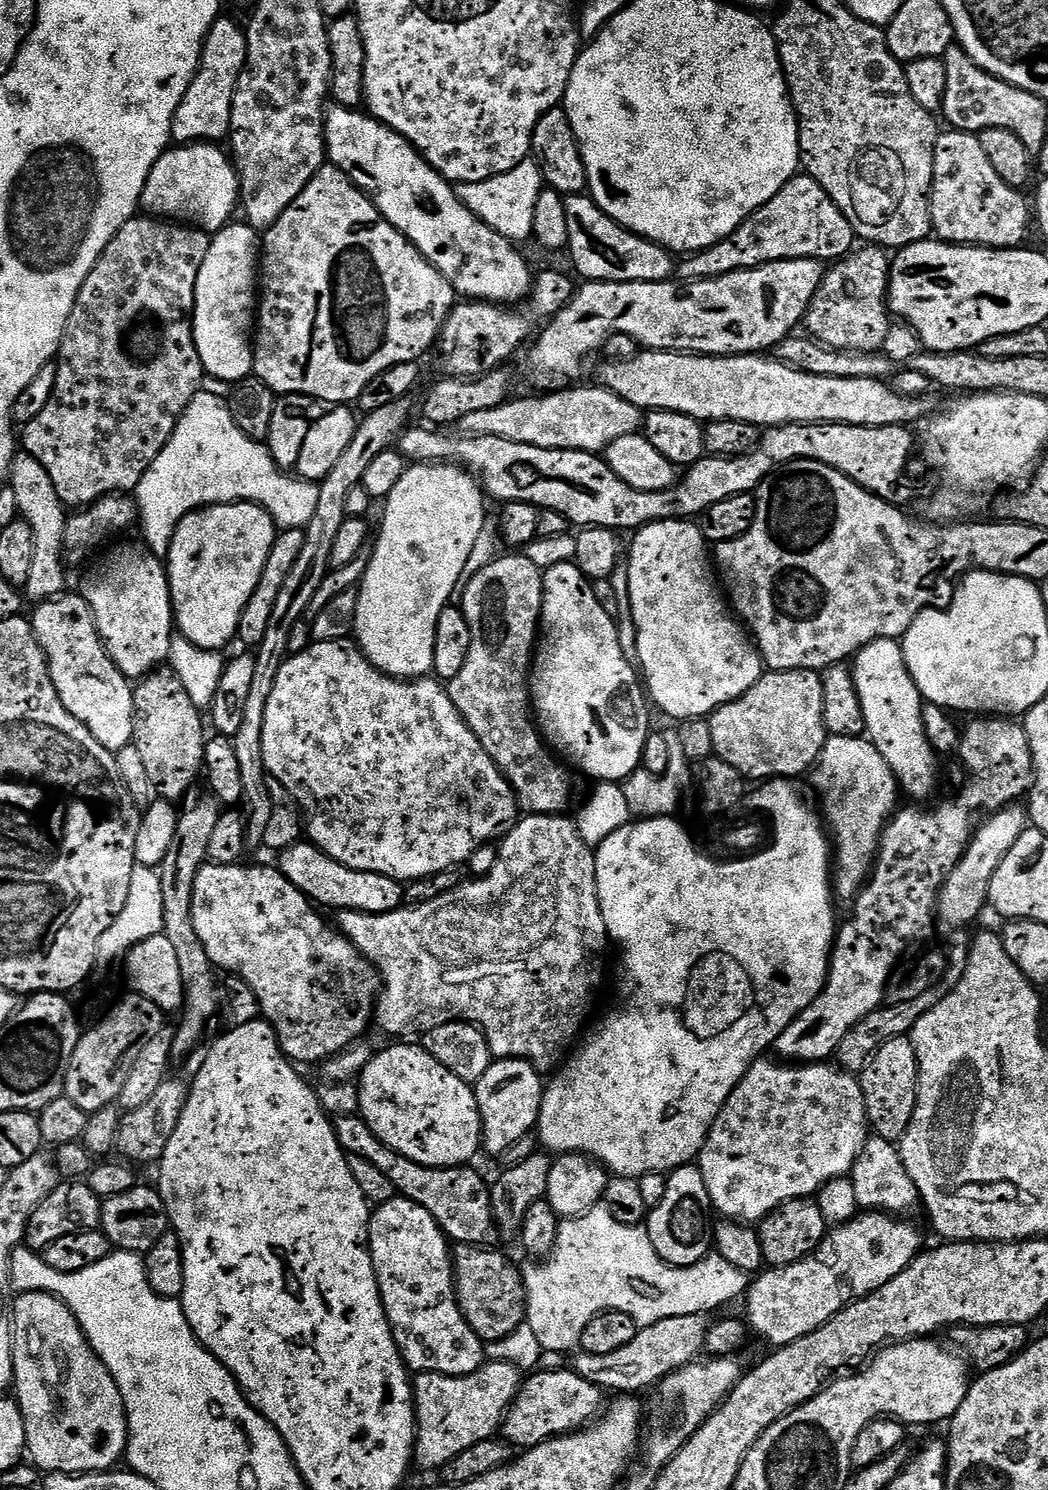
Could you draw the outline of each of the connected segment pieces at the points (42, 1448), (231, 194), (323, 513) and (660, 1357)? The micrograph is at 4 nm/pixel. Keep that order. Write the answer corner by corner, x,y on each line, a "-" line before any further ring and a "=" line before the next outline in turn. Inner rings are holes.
25,1292
23,1294
17,1295
15,1297
16,1300
16,1313
11,1313
10,1319
14,1325
14,1343
12,1349
14,1350
14,1374
16,1375
14,1381
14,1399
17,1404
20,1406
20,1413
22,1414
22,1418
24,1419
24,1425
26,1426
26,1452
27,1455
30,1457
32,1455
31,1463
35,1465
37,1469
41,1473
44,1474
51,1474
54,1472
66,1472
69,1474
87,1474
89,1472
110,1472
113,1471
117,1467
116,1464
125,1459
127,1450
128,1450
128,1415
124,1412
124,1403
122,1402
122,1394
118,1390
118,1386
114,1382
114,1378
110,1374
110,1370
106,1370
106,1366
99,1358
96,1357
96,1351
90,1347
88,1344
88,1340
84,1337
84,1332
80,1328
80,1324
74,1318
74,1314
69,1310
64,1303
57,1297
52,1296
49,1292
=
212,142
169,147
154,162
140,195
140,208
149,217
179,222
215,234
232,219
232,212
241,203
240,176
232,157
223,147
=
405,398
398,402
390,402
390,406
382,406
382,410
367,413
357,423
354,438
350,442
350,446
346,446
346,454
342,454
342,458
338,458
338,462
334,462
334,470
330,470
330,474
326,474
324,479
319,481
318,510
314,510
314,518
310,518
307,528
303,529
304,545
302,546
302,554
298,554
298,562
294,562
294,570
290,570
290,578
286,578
286,586
282,586
282,594
278,594
278,603
274,606
274,614
270,614
270,626
266,626
266,634
258,646
258,651
255,653
256,665
254,666
254,678
250,682
250,694
246,698
246,715
242,718
242,730
238,730
238,734
234,737
236,753
238,754
238,766
242,769
242,786
244,787
242,811
246,822
246,842
249,849
254,850
256,847
259,849
263,845
266,826
270,826
270,818
272,817
274,792
271,787
268,789
270,780
264,770
262,726
266,723
266,704
270,702
270,694
274,691
274,682
278,678
278,670
282,670
285,659
289,655
290,630
294,630
294,626
298,626
308,616
310,601
314,598
318,586
322,586
322,582
326,582
326,578
332,568
334,542
342,530
342,522
346,522
350,518
346,510
346,497
350,495
350,490
354,490
354,486
363,484
364,475
366,474
366,469
370,466
370,462
374,462
374,458
378,458
378,454
382,454
386,449
393,447
399,441
405,429
409,427
410,421
408,419
412,416
412,402
411,399
=
682,1314
682,1318
662,1318
662,1322
643,1325
637,1331
634,1342
622,1346
622,1350
614,1350
614,1354
586,1354
577,1351
574,1370
579,1376
586,1378
586,1382
609,1393
640,1394
643,1388
651,1389
665,1376
693,1363
704,1352
709,1327
710,1320
705,1314

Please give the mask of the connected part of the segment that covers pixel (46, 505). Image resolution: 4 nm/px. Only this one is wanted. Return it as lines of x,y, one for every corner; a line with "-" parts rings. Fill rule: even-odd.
21,451
13,460
10,486
14,490
14,498
18,498
18,510
22,519
34,530
34,563
26,589
27,599
32,602
51,602
65,595
67,589
64,587
68,584
69,569
66,567
64,535
69,513
58,498
58,490
54,490
54,482
50,479
50,474
46,474
42,462
38,462
38,458
28,452

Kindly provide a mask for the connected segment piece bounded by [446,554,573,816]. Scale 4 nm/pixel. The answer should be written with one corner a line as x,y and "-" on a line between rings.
527,554
508,555
512,556
497,555
486,567
478,570
478,575
471,580
470,586
462,589
462,607
466,622
470,622
470,655
466,658
466,666
458,673
458,678
447,681
446,687
454,706
462,714
478,742
482,742
486,754
490,754
504,777
512,783
519,807
534,816
559,816
567,813
567,808
572,804
573,773
546,747
534,719
528,691
534,653
538,647
540,611
544,601
544,574
537,564
530,562

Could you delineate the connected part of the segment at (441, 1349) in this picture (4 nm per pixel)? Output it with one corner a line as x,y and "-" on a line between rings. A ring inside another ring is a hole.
395,1199
386,1201
369,1215
368,1250
372,1253
384,1313
400,1357
416,1374
474,1374
486,1363
486,1344
474,1334
456,1301
450,1241
430,1210
422,1210
418,1202

